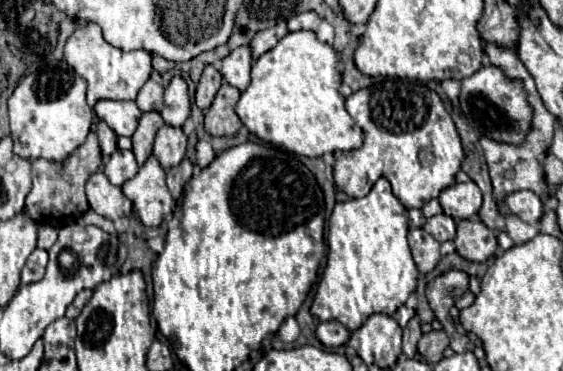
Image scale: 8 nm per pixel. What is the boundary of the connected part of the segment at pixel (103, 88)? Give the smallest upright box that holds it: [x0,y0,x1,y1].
[64,24,150,106]

